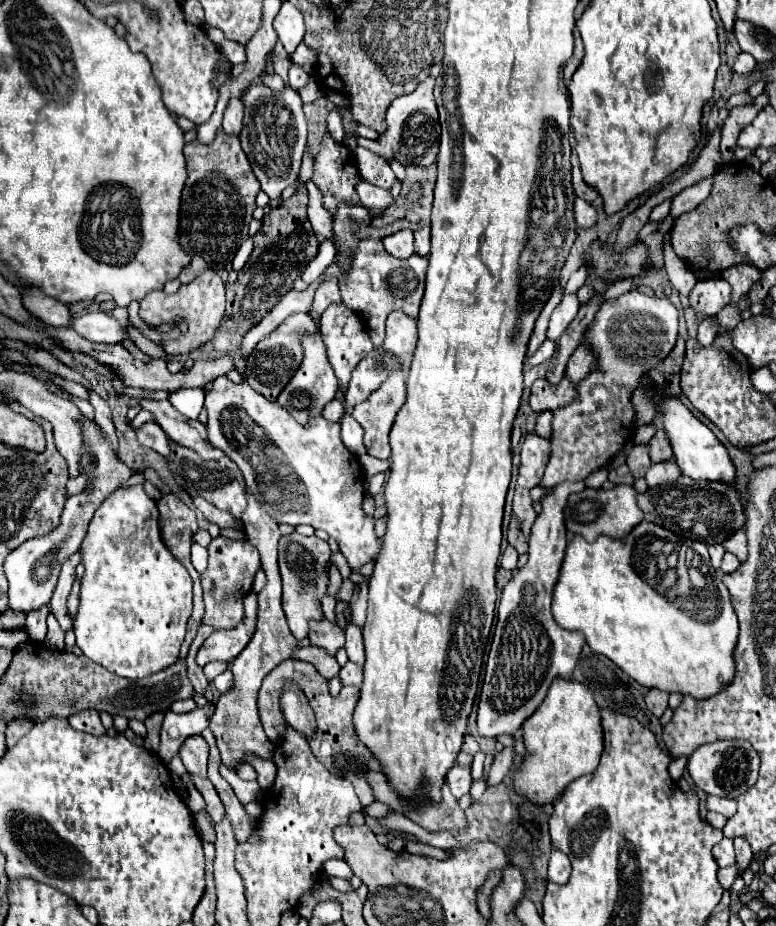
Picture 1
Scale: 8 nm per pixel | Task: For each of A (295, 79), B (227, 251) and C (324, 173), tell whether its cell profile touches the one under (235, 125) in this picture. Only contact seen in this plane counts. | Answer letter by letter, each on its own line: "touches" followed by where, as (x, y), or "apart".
A: apart
B: touches (228, 133)
C: apart

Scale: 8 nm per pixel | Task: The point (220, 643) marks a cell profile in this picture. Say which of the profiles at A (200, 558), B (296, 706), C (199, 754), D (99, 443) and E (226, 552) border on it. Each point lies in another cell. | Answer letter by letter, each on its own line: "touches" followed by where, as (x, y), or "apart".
A: apart
B: apart
C: apart
D: apart
E: touches (243, 619)

